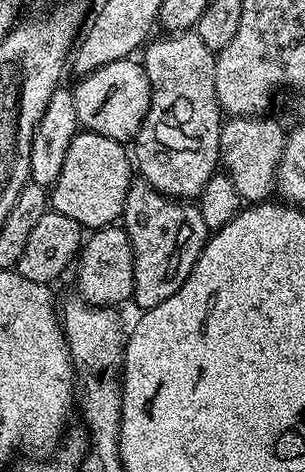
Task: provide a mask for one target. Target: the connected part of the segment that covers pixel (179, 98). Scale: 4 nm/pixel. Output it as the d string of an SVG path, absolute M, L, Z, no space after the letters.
M195 30L168 33L163 37L165 39L153 38L142 51L144 72L152 86L152 96L150 109L134 140L136 146L134 163L143 182L158 188L166 195L192 201L200 196L206 181L210 181L210 177L217 174L218 164L222 159L220 153L222 112L214 93L216 55L206 45L206 41L202 41L202 37L196 35Z

